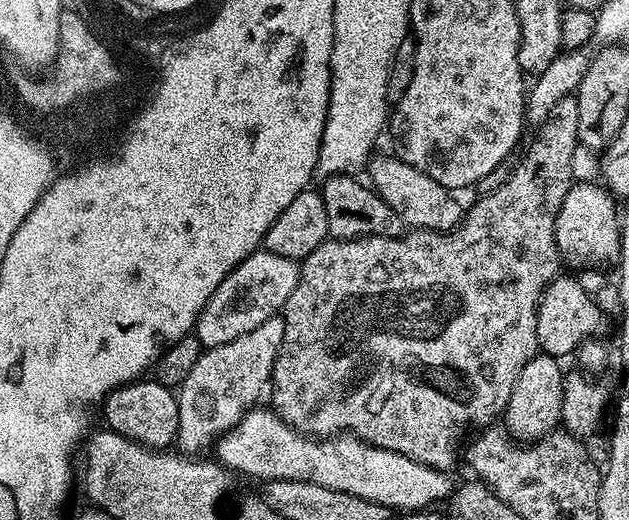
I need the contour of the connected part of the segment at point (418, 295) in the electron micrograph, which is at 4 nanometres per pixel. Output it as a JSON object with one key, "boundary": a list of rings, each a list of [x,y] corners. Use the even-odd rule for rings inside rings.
{"boundary":[[[569,96],[558,100],[554,108],[550,108],[548,118],[535,131],[536,139],[528,146],[524,159],[512,170],[512,175],[501,186],[484,194],[460,219],[460,225],[453,230],[414,230],[409,229],[399,238],[346,238],[323,242],[310,256],[300,262],[300,279],[290,292],[290,300],[286,300],[282,311],[284,331],[282,344],[278,348],[278,356],[274,360],[270,395],[271,409],[276,411],[287,424],[305,436],[319,439],[330,438],[338,434],[354,434],[363,442],[372,446],[386,448],[398,452],[402,456],[410,456],[410,460],[418,460],[435,470],[451,471],[456,457],[461,457],[462,446],[456,441],[467,426],[487,428],[503,415],[508,407],[510,392],[514,392],[514,384],[518,384],[518,376],[524,365],[538,352],[538,308],[544,289],[561,273],[562,259],[555,243],[555,218],[558,216],[562,202],[569,189],[574,185],[572,178],[572,161],[578,151],[578,104],[575,97]]]}

